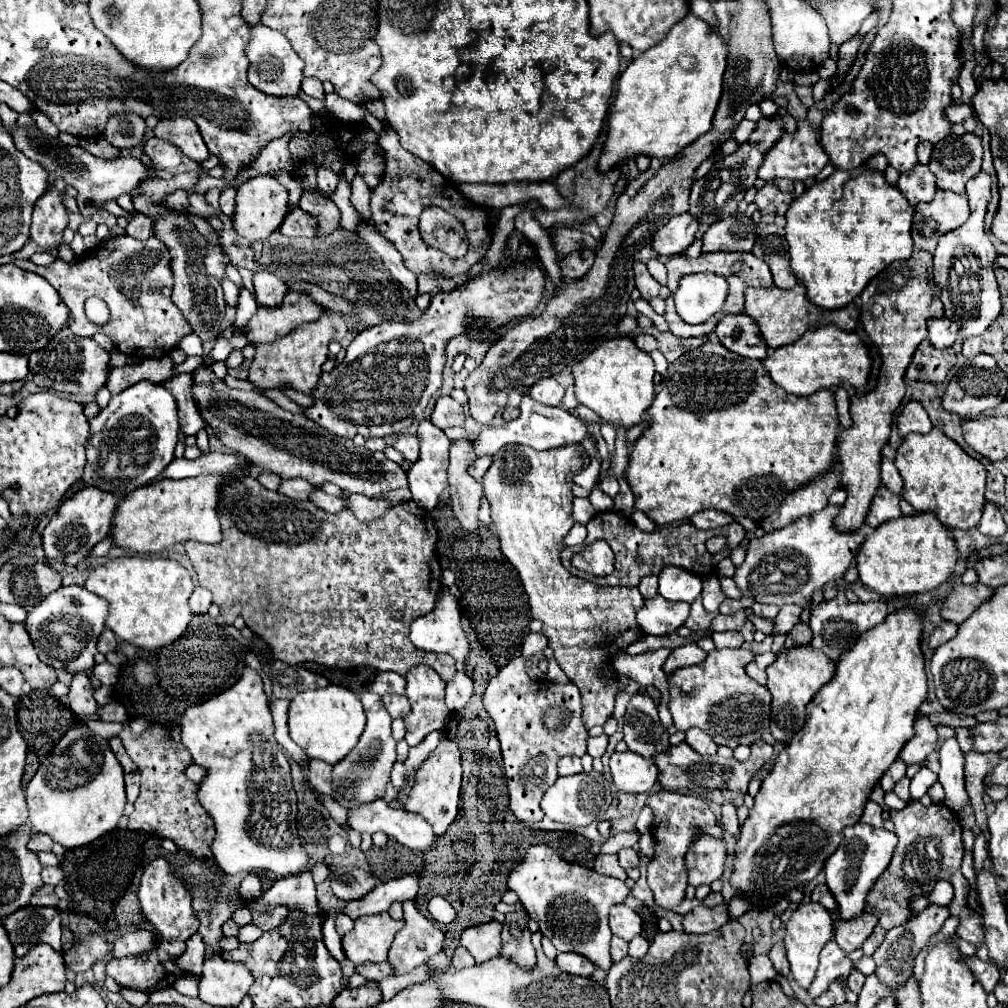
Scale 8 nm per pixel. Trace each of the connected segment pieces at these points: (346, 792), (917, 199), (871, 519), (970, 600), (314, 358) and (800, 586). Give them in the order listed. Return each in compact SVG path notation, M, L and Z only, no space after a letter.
M364 691L362 693L362 705L368 717L366 729L358 741L358 745L338 763L334 765L332 771L332 781L336 789L336 799L346 799L346 801L374 801L380 799L386 791L386 785L390 783L390 771L396 761L396 739L392 737L392 717L382 705L382 699L372 693Z
M916 165L912 171L900 173L896 187L912 205L928 203L936 193L936 177L926 165Z
M880 485L878 491L876 491L876 497L872 501L872 507L868 511L868 517L866 517L866 523L870 527L878 527L882 525L884 521L890 521L890 519L896 519L900 517L900 507L898 507L898 501L900 501L900 495L894 495L892 491L888 491L888 487Z
M984 583L958 585L952 589L942 607L942 617L952 623L964 623L984 601L994 595L994 589Z
M324 309L320 319L298 325L296 329L292 329L292 333L276 339L274 343L258 345L250 373L248 373L248 381L252 381L254 385L258 385L262 389L278 387L280 383L290 383L294 389L298 389L302 393L310 393L318 383L318 375L322 371L324 361L328 359L328 343L338 333L336 331L338 317L340 317L338 313Z
M828 505L820 513L800 517L782 529L752 539L744 563L736 567L732 577L742 599L752 597L756 603L774 603L778 607L786 603L804 605L822 585L840 579L854 561L854 555L864 541L864 533L836 531L832 527L836 513L838 507Z

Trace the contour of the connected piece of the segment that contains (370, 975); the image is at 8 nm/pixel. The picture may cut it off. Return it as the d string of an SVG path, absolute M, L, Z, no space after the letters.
M388 961L384 963L366 963L366 965L358 965L356 973L364 975L368 981L380 981L382 977L388 977L392 973Z

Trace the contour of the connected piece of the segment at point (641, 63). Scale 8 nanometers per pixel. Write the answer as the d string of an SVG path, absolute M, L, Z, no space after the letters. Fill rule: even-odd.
M688 13L682 23L674 25L674 29L664 37L664 41L636 55L618 79L616 99L608 115L608 141L600 157L600 169L612 169L614 165L618 165L618 161L632 159L638 153L644 153L648 157L674 157L686 145L708 133L712 129L712 117L722 95L722 77L728 65L726 53L728 45L722 35L708 23L704 29L702 19Z

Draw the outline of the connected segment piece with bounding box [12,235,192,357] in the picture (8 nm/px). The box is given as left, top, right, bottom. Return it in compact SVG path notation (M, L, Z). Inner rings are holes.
M118 235L118 237L110 237L106 241L102 241L96 249L84 253L82 257L78 257L74 263L56 259L52 265L48 267L38 267L28 259L14 259L12 261L16 267L32 271L42 275L60 295L60 299L68 305L72 317L70 317L70 329L72 333L76 333L78 337L94 337L96 333L104 333L112 339L116 351L128 355L128 357L164 357L168 355L184 335L192 333L192 327L184 321L184 315L180 313L180 309L172 303L170 295L172 295L172 273L168 269L168 251L164 249L164 245L160 245L160 241L156 241L156 237L150 237L146 241L136 241L128 235ZM120 279L130 279L130 289L126 283L122 283ZM88 297L100 297L102 301L106 301L108 309L110 309L110 321L102 327L92 325L84 313L84 303Z

